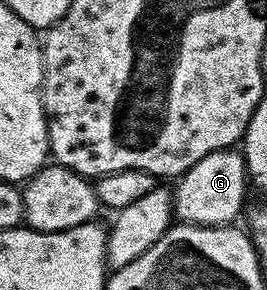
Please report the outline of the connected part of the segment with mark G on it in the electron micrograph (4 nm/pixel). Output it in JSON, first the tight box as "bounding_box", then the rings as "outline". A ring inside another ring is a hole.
{"bounding_box":[173,148,247,226],"outline":[[[230,148],[211,152],[199,160],[187,173],[180,175],[181,183],[173,190],[173,212],[176,221],[190,226],[224,226],[246,205],[247,171],[245,156],[240,149]]]}

